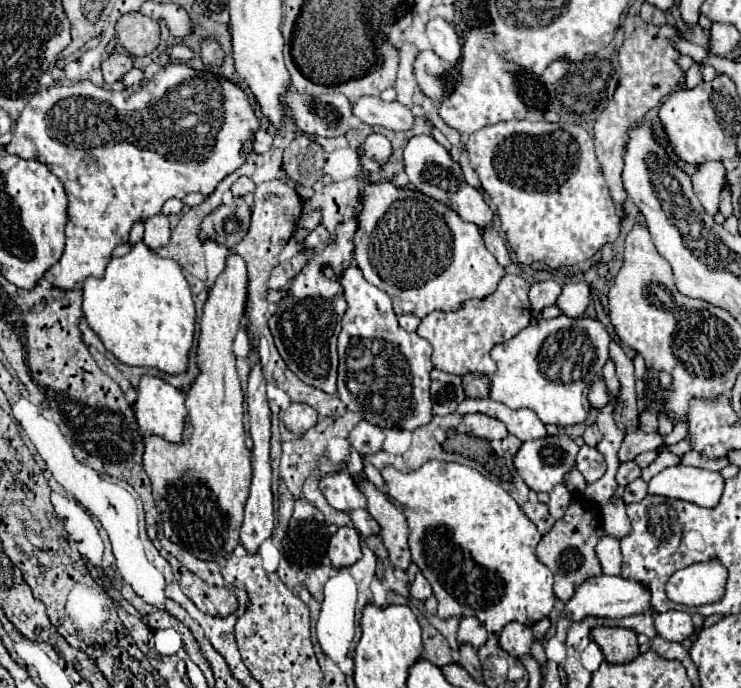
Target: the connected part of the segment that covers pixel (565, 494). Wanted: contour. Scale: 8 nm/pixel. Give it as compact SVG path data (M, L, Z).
M557 484L557 488L549 494L551 500L549 500L549 512L553 518L563 518L565 516L565 510L569 508L569 504L573 502L573 494L563 486L563 484Z

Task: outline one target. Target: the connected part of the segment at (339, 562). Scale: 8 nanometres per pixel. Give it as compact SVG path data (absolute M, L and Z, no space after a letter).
M339 528L337 534L333 534L329 540L327 556L331 558L331 564L337 570L353 566L361 558L357 530L355 528Z

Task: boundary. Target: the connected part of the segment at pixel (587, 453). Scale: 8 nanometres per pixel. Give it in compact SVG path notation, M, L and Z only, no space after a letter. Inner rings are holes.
M581 446L577 454L577 468L585 476L585 480L591 484L591 482L597 482L605 474L607 464L605 464L605 458L597 452L597 448Z

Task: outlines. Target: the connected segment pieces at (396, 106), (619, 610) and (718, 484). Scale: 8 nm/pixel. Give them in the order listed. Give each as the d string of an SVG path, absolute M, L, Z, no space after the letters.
M361 96L353 102L353 114L369 126L385 126L401 132L413 126L413 112L399 102L383 102L379 96Z
M591 576L587 578L573 594L569 602L565 602L565 614L571 622L581 622L587 616L593 618L625 618L633 614L643 614L649 610L649 592L643 584L633 580L623 580L621 576Z
M671 466L661 470L649 482L649 494L679 498L697 506L715 508L723 496L725 478L719 472L709 472L691 466Z

